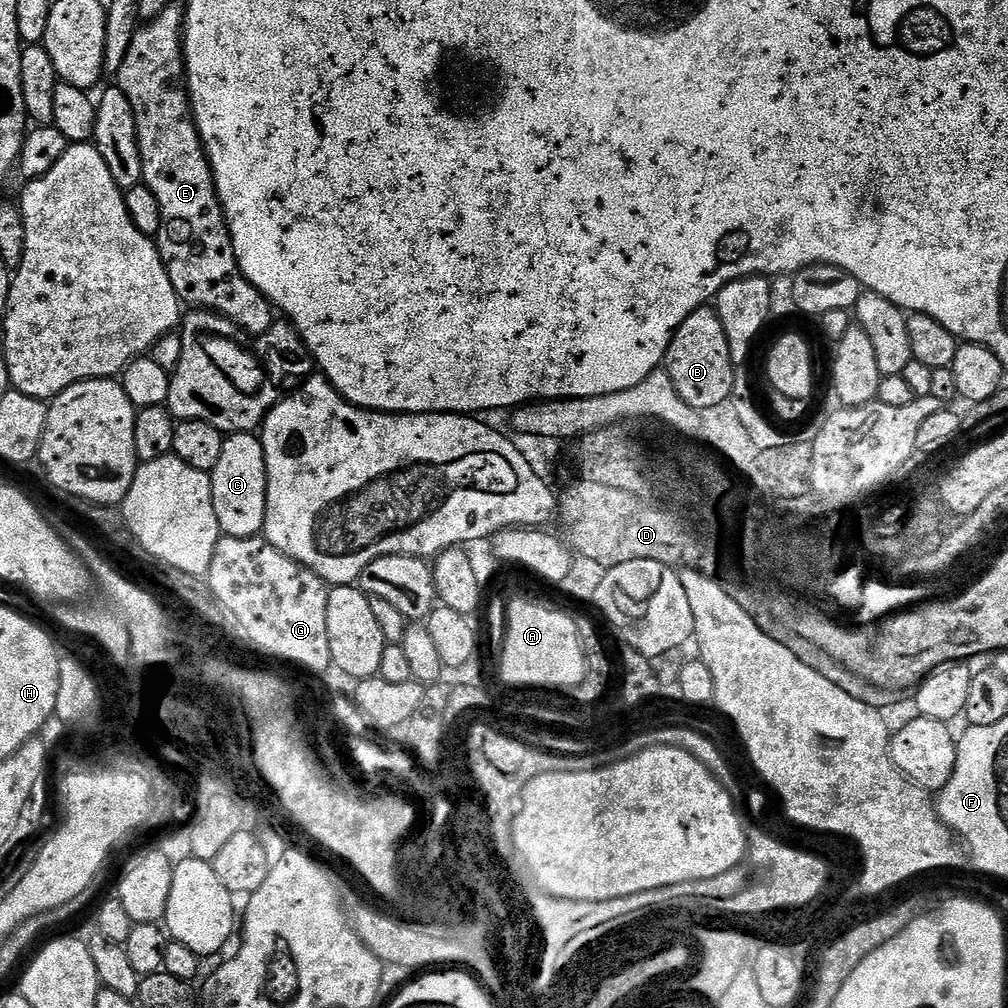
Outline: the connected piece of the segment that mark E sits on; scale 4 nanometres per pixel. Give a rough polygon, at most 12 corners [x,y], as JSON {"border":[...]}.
{"border":[[184,13],[137,27],[114,80],[134,110],[158,247],[185,305],[255,338],[240,273],[192,117]]}

